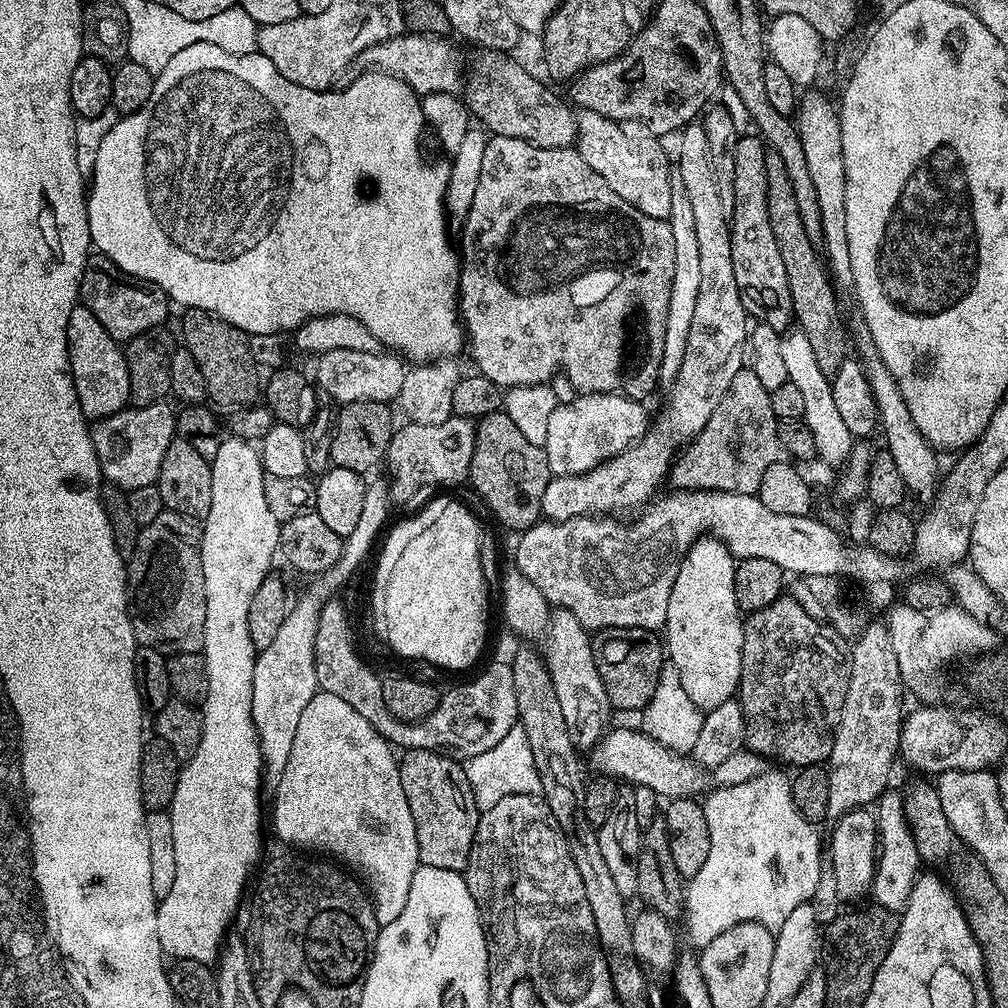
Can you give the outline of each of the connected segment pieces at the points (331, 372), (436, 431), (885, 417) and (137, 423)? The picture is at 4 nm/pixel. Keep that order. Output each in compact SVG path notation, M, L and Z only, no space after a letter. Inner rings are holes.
M339 348L338 350L319 353L317 360L320 361L316 364L316 376L314 372L315 383L323 395L325 392L330 399L337 400L337 405L343 406L354 402L382 402L383 404L388 404L395 401L402 390L402 378L406 371L406 364L399 355L389 354L384 350L363 352L362 350Z
M454 416L438 426L422 426L411 422L397 427L392 433L386 465L392 471L390 500L393 505L404 499L412 500L426 486L434 484L460 484L468 480L470 462L474 458L476 424L471 420Z
M856 322L853 328L851 325L850 340L854 345L855 355L862 361L864 374L870 384L870 390L874 394L878 428L881 433L884 431L884 440L888 443L885 444L886 450L890 454L890 458L894 458L895 464L898 465L898 471L902 473L905 489L911 495L913 492L920 500L931 501L936 495L942 479L942 467L940 468L939 462L936 461L937 449L928 443L927 438L918 430L918 426L914 426L914 418L910 418L910 408L906 406L906 400L902 398L902 392L898 390L894 374L890 374L890 370L886 370L886 366L874 346L874 338L870 338L870 330L863 322Z
M168 402L141 408L129 406L99 421L91 433L100 463L100 474L107 483L117 484L125 490L150 486L156 483L162 470L162 458L166 458L170 442L177 439L176 412Z

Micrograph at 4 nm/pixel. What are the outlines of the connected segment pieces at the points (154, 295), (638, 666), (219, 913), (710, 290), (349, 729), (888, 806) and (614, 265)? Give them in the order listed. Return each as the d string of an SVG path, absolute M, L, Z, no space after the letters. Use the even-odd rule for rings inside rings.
M102 255L89 259L80 283L79 303L106 326L118 342L133 340L156 330L156 327L168 316L170 301L168 296L154 282L126 274L112 260Z
M601 628L592 636L592 649L609 705L615 711L639 713L650 702L666 663L661 637L644 628Z
M224 438L221 439L218 446L218 454L210 461L212 466L212 489L210 490L210 510L207 516L202 520L202 535L200 537L200 557L202 558L202 574L206 582L206 634L204 635L204 646L202 655L206 662L206 674L208 675L208 696L205 698L202 705L202 719L204 725L202 726L202 742L198 742L198 750L190 759L181 767L180 777L178 778L178 786L174 790L174 798L172 799L172 806L170 815L172 817L172 825L174 826L174 882L170 886L170 894L166 894L166 898L162 898L156 905L156 917L158 918L158 942L162 946L165 957L175 958L176 960L193 960L194 962L202 962L206 965L211 965L213 961L220 955L220 949L226 939L228 927L232 924L232 919L236 916L236 911L240 908L240 899L244 896L244 887L248 884L248 875L252 872L252 867L256 864L256 859L260 856L260 784L262 788L262 777L264 774L264 760L260 757L260 739L256 737L256 727L252 721L252 679L254 678L254 666L256 665L256 653L258 649L254 646L254 642L250 638L250 630L248 629L248 615L250 614L250 598L254 594L254 590L258 590L258 586L262 586L262 582L273 571L272 559L277 559L278 549L280 547L280 526L281 521L274 518L274 514L270 514L270 506L266 506L266 490L264 489L264 477L266 475L263 464L260 463L260 453L249 441L239 438Z
M703 123L688 124L679 133L678 139L678 175L682 178L682 186L686 186L686 194L694 210L700 251L698 302L694 305L690 336L686 338L682 370L678 370L674 382L667 389L668 401L664 404L660 421L657 424L655 421L654 430L645 432L641 440L614 458L602 462L594 470L577 476L552 477L546 486L546 494L542 496L542 513L549 521L593 514L624 514L620 512L628 512L631 508L643 509L657 495L656 487L665 483L674 453L696 439L706 422L710 422L710 414L714 414L718 402L722 402L722 394L730 390L734 374L745 367L746 360L742 353L750 331L750 317L742 306L738 282L734 282L734 261L730 258L730 218L722 211Z
M316 691L306 710L302 710L294 746L290 746L290 758L286 758L286 770L282 770L274 796L272 828L282 843L313 848L316 854L333 852L341 856L343 863L366 885L376 921L382 926L402 914L406 898L410 898L410 882L414 882L416 869L421 867L414 814L410 814L410 802L406 802L406 790L402 790L400 765L393 745L383 740L354 706L329 692Z
M885 790L874 805L876 818L876 835L878 837L878 859L876 873L872 879L871 899L879 907L894 913L904 911L910 898L910 890L916 884L916 877L921 873L922 861L914 842L914 834L906 822L903 795L898 791Z
M492 136L489 139L486 154L482 154L482 174L478 174L478 190L474 190L474 202L470 202L464 217L466 218L464 220L464 229L460 232L460 244L458 240L458 255L460 258L458 316L466 333L467 355L472 355L472 360L476 363L475 371L479 375L490 378L490 382L497 384L501 390L522 386L523 384L548 384L557 374L563 374L572 384L573 389L580 394L586 392L618 392L620 395L628 396L632 400L647 401L647 396L655 388L658 388L660 363L662 362L662 342L666 342L666 310L670 310L670 284L674 282L674 234L670 232L668 221L650 218L650 214L642 214L642 210L630 206L630 202L626 202L626 198L618 198L618 194L614 194L614 190L610 190L610 186L606 186L605 180L599 174L594 174L594 170L590 170L590 166L586 166L586 162L580 157L575 147L543 148L542 146L534 146L522 138L506 138L505 136Z

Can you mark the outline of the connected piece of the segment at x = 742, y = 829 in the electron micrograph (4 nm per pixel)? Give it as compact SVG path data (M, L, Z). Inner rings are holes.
M766 770L758 778L738 782L729 788L717 788L703 797L704 813L710 826L710 855L702 870L686 884L684 912L688 916L688 936L697 949L706 947L722 930L742 922L764 924L777 929L797 906L809 903L820 873L822 836L794 806L792 785L780 772Z

